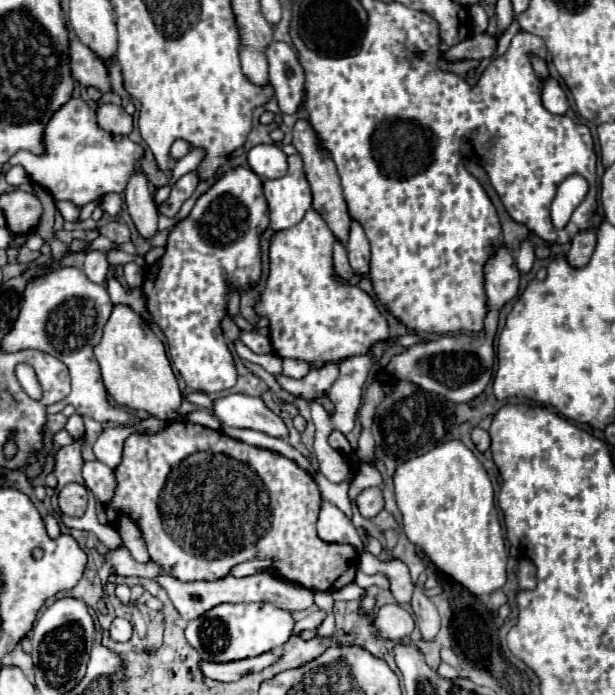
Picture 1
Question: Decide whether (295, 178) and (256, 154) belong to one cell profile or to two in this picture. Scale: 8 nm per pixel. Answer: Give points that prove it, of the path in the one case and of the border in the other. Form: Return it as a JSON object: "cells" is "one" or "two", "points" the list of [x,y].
{"cells":"two","points":[[264,180],[283,178],[286,175],[286,172],[288,171],[287,156]]}

